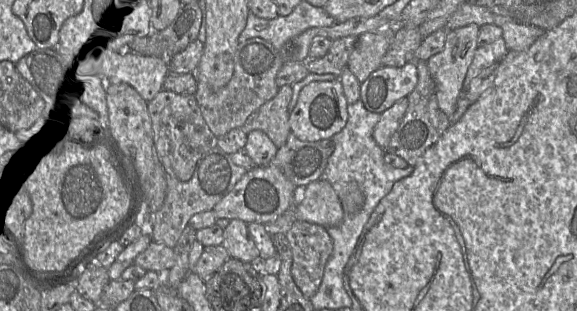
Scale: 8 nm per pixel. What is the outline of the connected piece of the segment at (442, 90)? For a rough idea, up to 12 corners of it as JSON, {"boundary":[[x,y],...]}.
{"boundary":[[478,25],[447,31],[427,60],[438,104],[456,111],[478,48]]}

